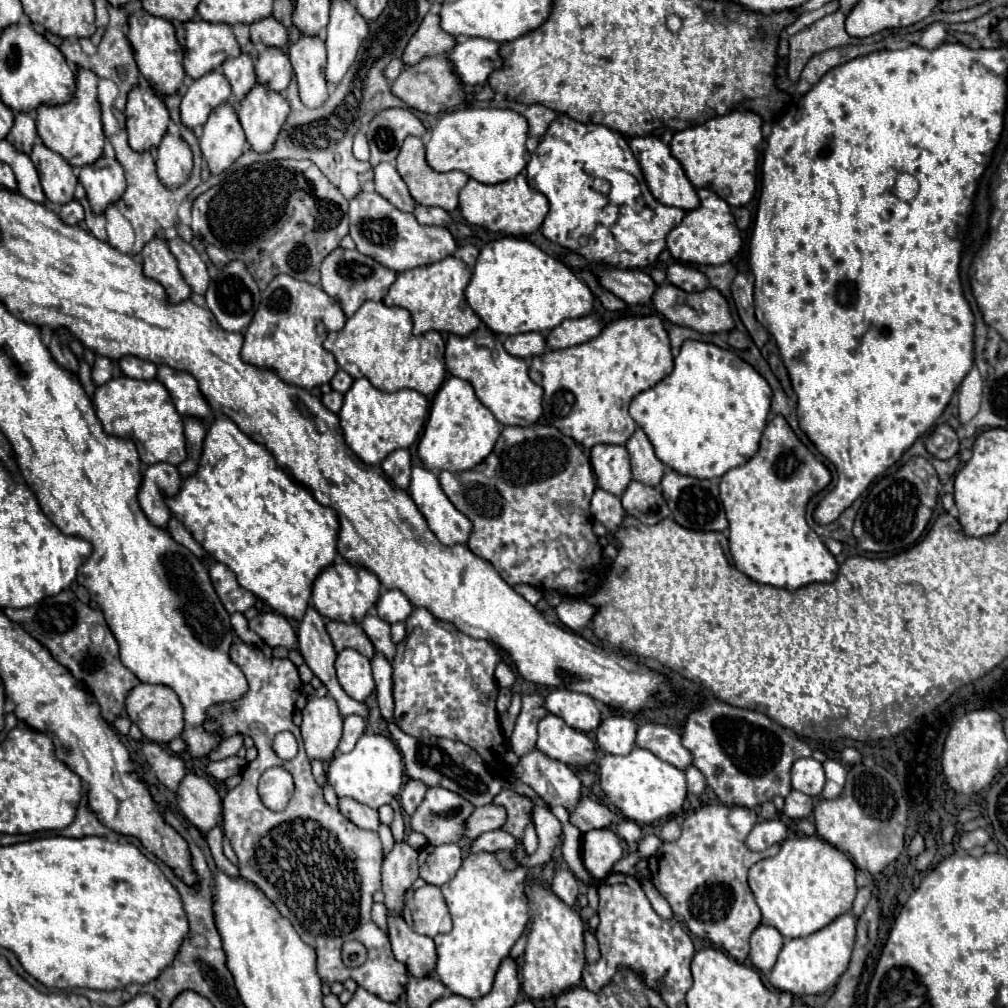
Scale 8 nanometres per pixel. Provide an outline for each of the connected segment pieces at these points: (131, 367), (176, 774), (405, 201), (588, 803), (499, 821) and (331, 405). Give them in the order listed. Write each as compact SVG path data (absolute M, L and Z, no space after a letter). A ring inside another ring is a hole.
M126 355L122 359L118 359L118 367L122 369L124 375L132 377L132 379L154 379L156 377L156 365L132 355Z
M144 741L142 753L146 757L146 763L156 773L158 781L162 785L166 785L168 789L176 791L176 785L180 785L180 781L184 779L184 773L186 773L184 763L176 755L168 753L162 745L158 745L154 741Z
M378 163L374 167L374 185L376 185L376 193L380 193L384 199L388 199L400 211L414 209L416 203L392 163Z
M580 797L578 805L568 811L568 819L582 833L592 829L604 829L616 823L616 815L606 805L592 801L590 797Z
M484 805L484 807L476 807L476 811L472 813L472 817L468 819L466 825L466 837L476 839L486 831L494 831L500 829L506 823L506 809L500 805Z
M330 391L328 395L322 395L322 403L324 403L332 413L338 413L338 411L340 411L342 399L344 399L344 395L338 393L338 391Z

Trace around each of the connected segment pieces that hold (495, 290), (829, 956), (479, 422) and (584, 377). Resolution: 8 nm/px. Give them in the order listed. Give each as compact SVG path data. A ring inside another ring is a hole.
M503 236L482 247L464 295L472 311L488 325L488 329L502 335L516 335L516 333L528 333L528 331L546 333L546 331L552 331L556 325L560 325L564 319L576 319L576 317L588 315L594 305L592 291L584 281L580 281L574 275L570 267L546 255L534 243L514 236Z
M844 913L836 921L832 921L824 929L808 937L788 939L778 955L776 965L770 971L768 977L770 985L778 991L786 991L796 997L826 993L830 987L836 985L836 981L848 967L854 947L854 937L856 937L856 917L852 913Z
M448 377L432 399L428 423L418 443L418 457L428 469L446 469L452 473L474 469L492 453L492 447L500 433L502 425L478 401L472 385L464 379Z
M650 315L610 321L592 341L532 357L530 377L544 389L542 409L546 423L590 449L598 443L626 445L636 429L628 413L630 401L668 377L672 367L674 357L668 333L662 319Z

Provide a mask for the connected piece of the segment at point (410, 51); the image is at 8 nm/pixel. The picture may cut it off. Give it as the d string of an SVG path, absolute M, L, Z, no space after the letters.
M428 13L420 23L418 31L410 37L402 53L402 61L404 65L416 65L424 57L448 53L452 45L456 45L456 39L440 29L440 17Z

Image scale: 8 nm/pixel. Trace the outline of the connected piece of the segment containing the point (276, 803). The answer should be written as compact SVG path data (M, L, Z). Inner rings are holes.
M274 767L262 773L258 783L258 795L270 811L282 811L288 805L293 792L293 777L286 769Z

